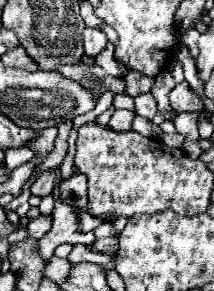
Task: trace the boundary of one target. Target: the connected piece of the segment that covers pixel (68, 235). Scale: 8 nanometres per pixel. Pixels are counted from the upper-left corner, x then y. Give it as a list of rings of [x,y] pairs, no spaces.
[[[59,184],[52,192],[55,200],[53,210],[53,228],[39,240],[39,254],[43,260],[49,260],[59,244],[93,244],[93,232],[79,230],[79,214],[59,198]]]

